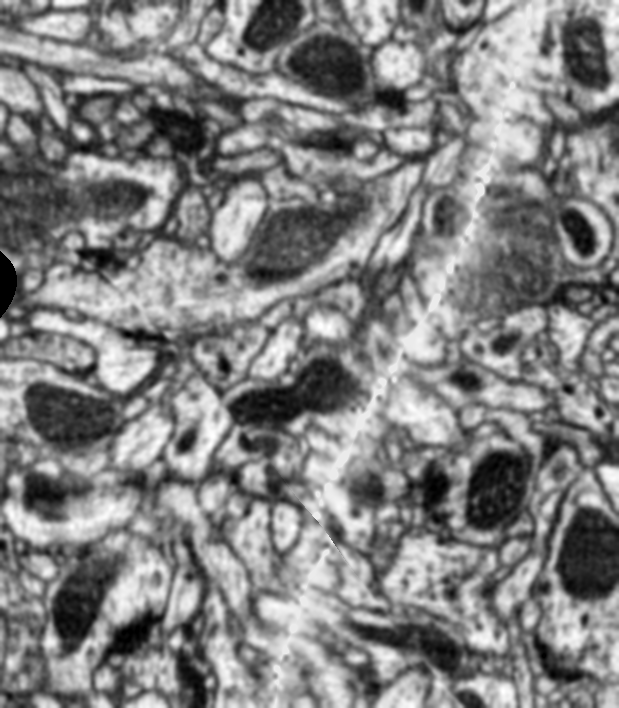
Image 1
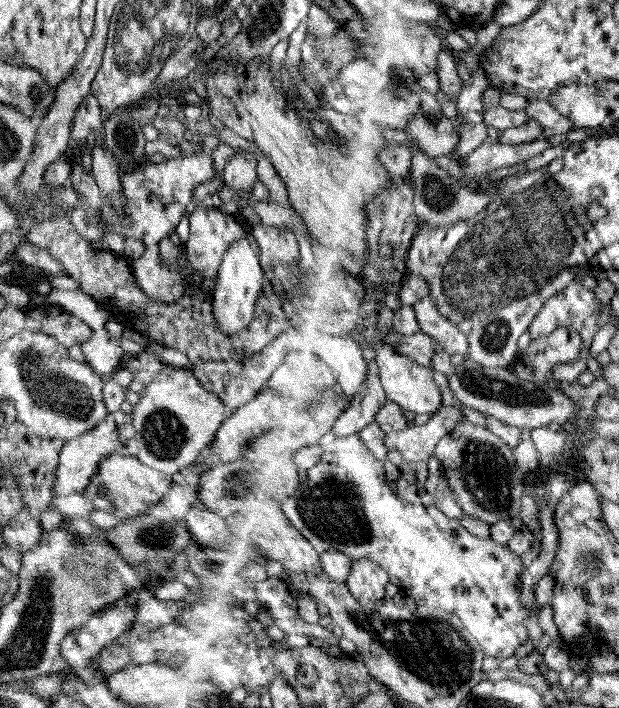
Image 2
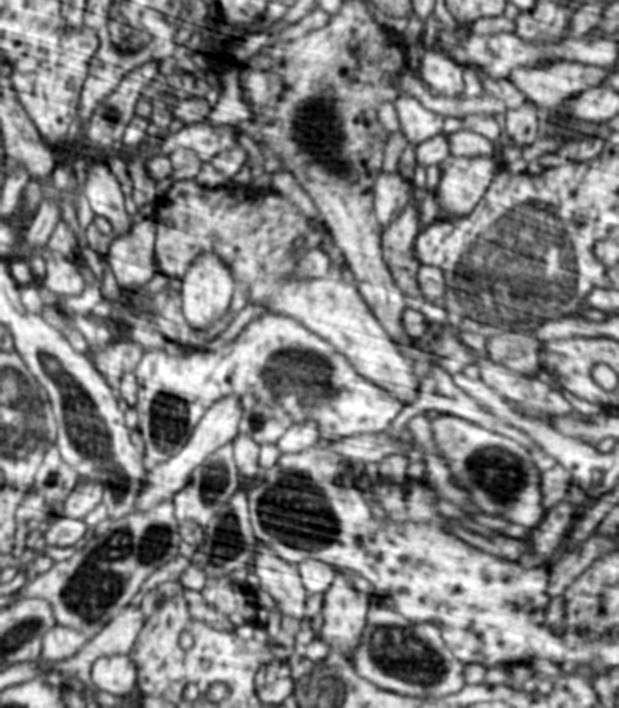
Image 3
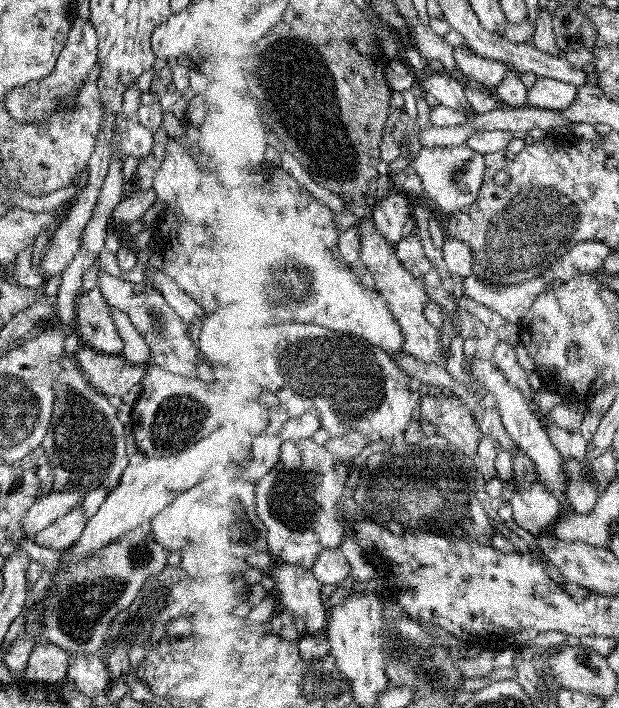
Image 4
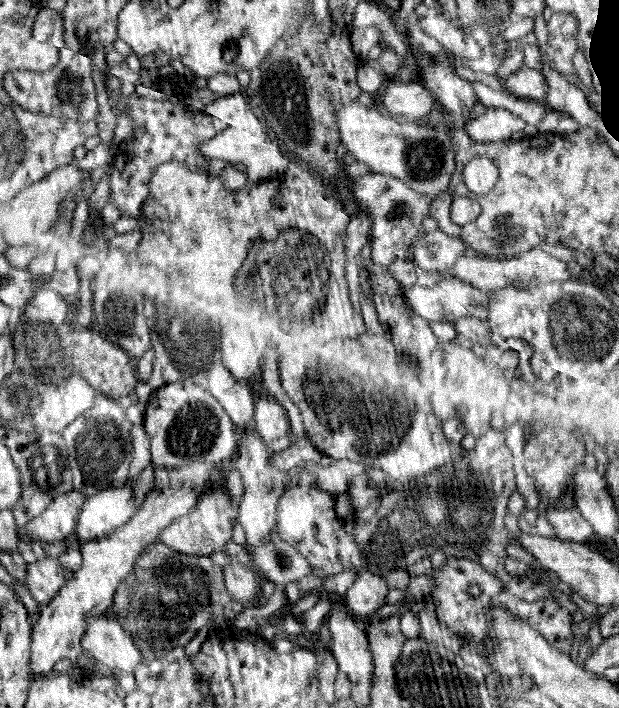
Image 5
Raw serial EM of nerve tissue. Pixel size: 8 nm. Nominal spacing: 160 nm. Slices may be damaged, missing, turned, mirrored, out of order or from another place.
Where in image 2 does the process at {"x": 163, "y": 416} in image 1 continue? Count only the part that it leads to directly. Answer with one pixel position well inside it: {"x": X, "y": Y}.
{"x": 116, "y": 435}

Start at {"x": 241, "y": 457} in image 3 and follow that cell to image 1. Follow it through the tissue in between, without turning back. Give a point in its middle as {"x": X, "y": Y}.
{"x": 287, "y": 517}

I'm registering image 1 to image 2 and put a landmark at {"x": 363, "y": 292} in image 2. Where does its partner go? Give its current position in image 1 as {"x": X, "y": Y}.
{"x": 361, "y": 261}

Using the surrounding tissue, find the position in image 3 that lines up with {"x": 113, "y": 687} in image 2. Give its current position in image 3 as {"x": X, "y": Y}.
{"x": 109, "y": 680}

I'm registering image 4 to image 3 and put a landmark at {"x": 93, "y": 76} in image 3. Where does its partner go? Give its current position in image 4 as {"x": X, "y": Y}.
{"x": 102, "y": 103}

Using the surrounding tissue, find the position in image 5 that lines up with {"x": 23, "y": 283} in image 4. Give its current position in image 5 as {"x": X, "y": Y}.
{"x": 39, "y": 266}

